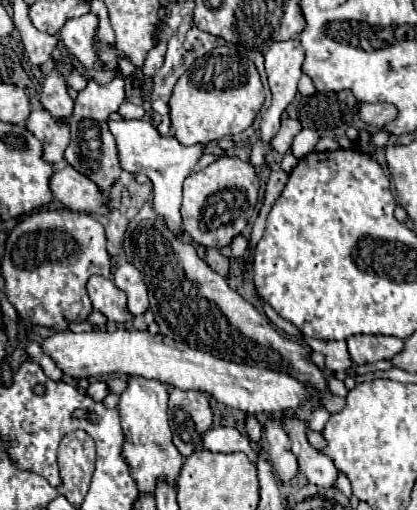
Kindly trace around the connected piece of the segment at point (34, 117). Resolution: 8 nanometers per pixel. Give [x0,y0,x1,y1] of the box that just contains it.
[25,109,69,163]

